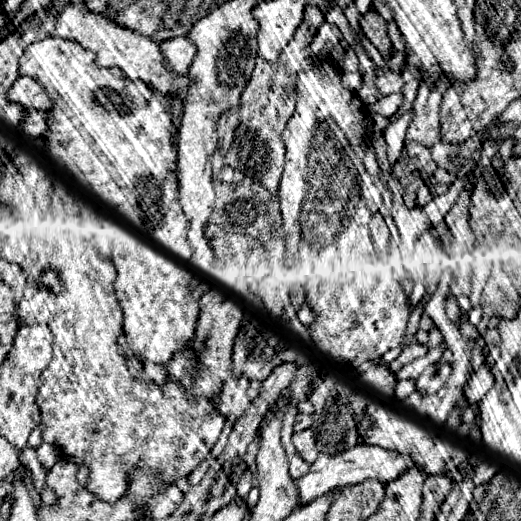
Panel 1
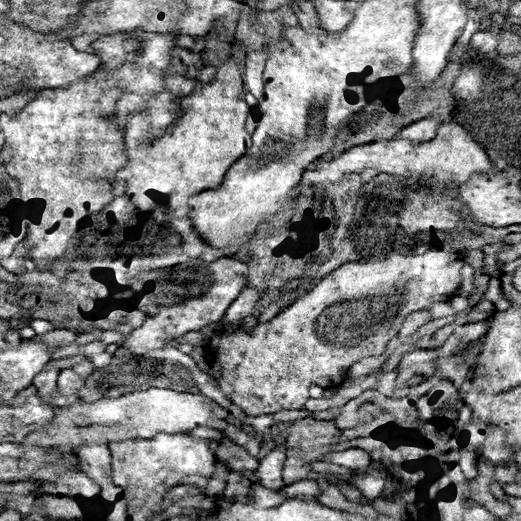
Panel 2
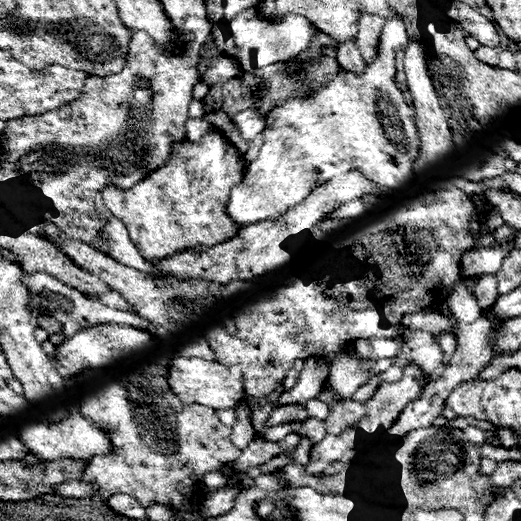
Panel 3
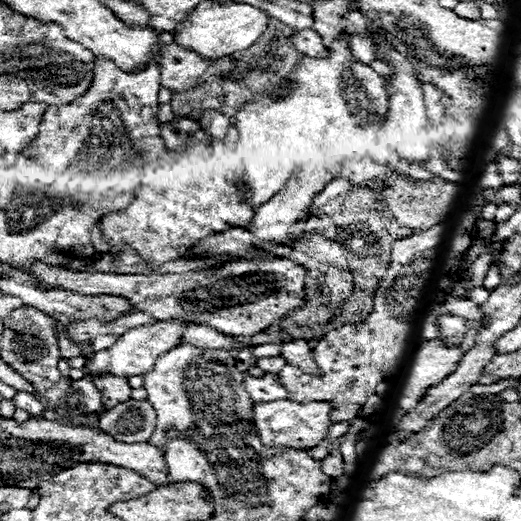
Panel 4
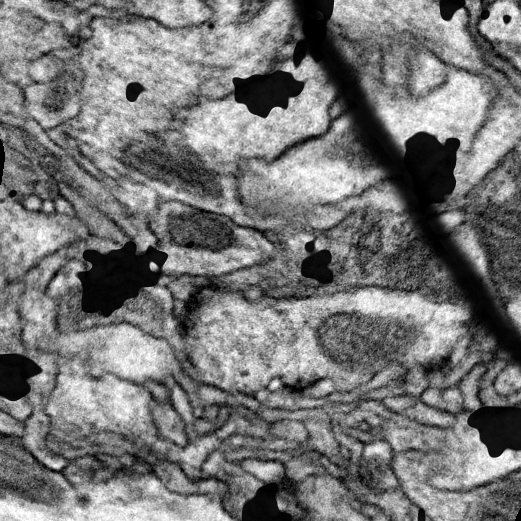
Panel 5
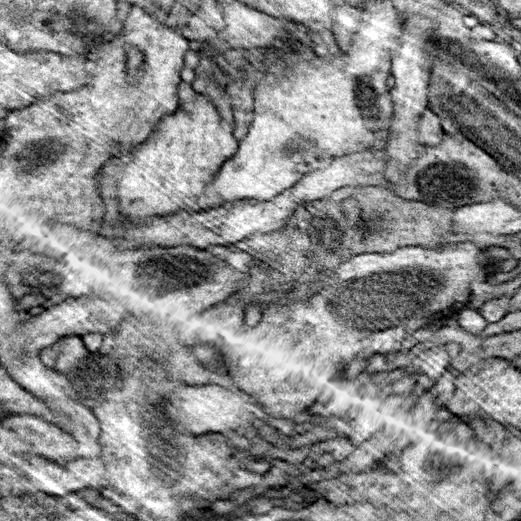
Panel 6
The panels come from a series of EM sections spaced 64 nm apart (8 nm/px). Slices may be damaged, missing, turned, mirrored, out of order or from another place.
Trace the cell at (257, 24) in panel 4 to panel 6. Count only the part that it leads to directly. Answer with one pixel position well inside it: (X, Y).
(227, 21)

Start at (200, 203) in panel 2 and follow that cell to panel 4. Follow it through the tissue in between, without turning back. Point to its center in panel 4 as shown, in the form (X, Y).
(334, 105)

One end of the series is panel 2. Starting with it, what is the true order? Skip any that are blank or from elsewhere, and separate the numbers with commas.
2, 5, 1, 6, 3, 4

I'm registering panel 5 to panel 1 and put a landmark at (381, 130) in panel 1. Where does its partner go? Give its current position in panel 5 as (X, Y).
(408, 391)

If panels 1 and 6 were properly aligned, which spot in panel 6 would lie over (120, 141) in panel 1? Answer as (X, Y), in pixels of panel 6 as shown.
(333, 106)

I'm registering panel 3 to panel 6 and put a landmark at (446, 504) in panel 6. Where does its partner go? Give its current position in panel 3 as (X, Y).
(441, 502)

